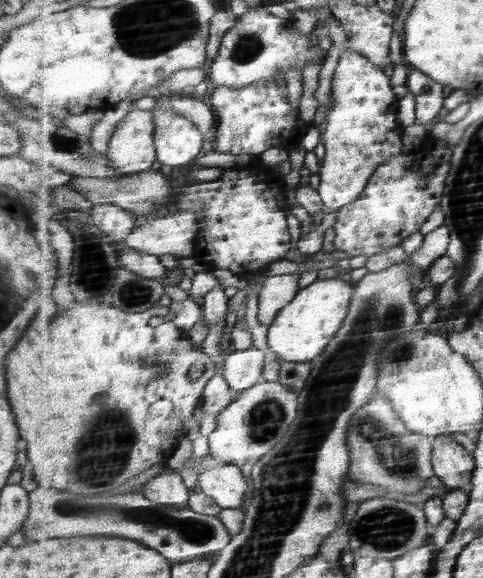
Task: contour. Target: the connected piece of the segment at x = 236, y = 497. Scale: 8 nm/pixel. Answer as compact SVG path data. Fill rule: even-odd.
M220 463L215 470L207 470L199 476L202 492L215 498L226 508L239 508L245 502L249 482L243 470L233 463Z

